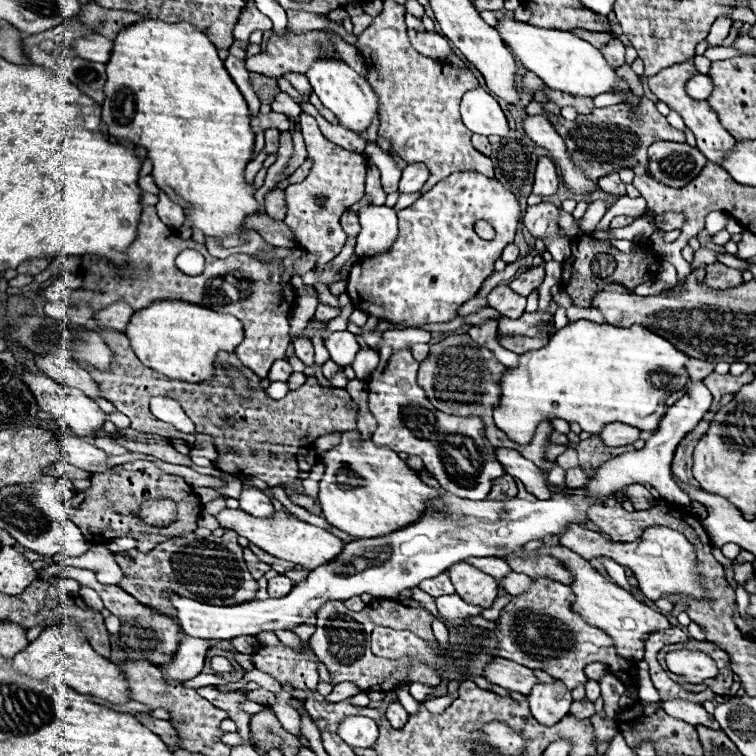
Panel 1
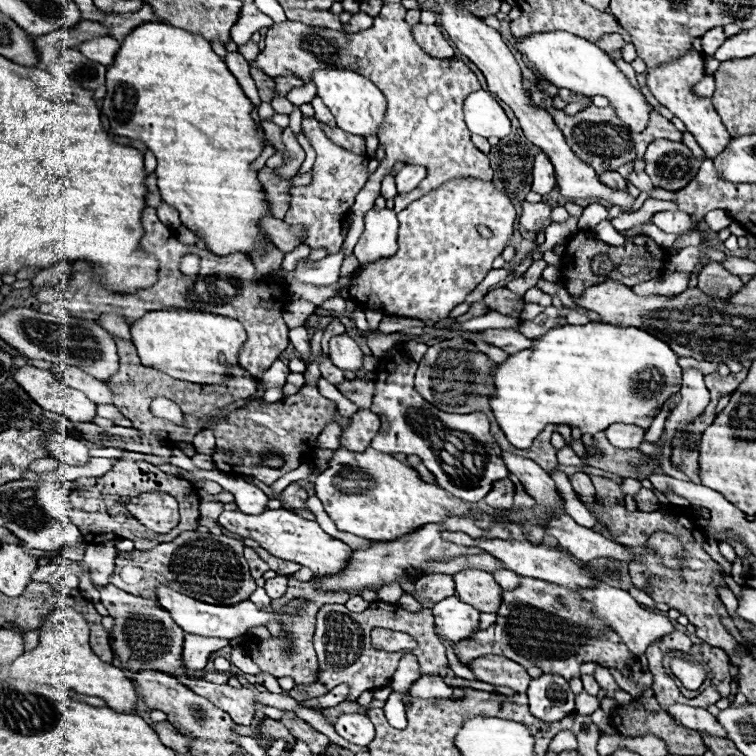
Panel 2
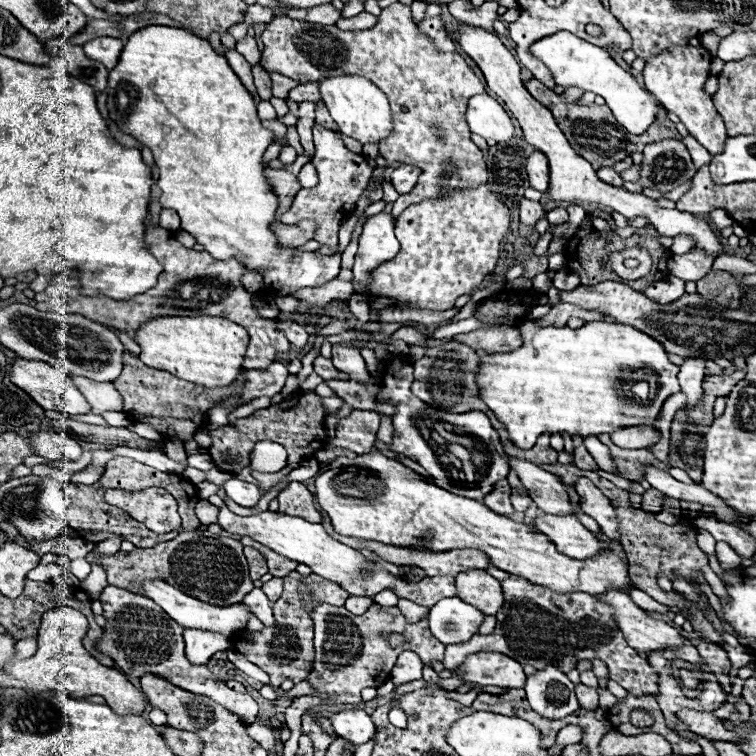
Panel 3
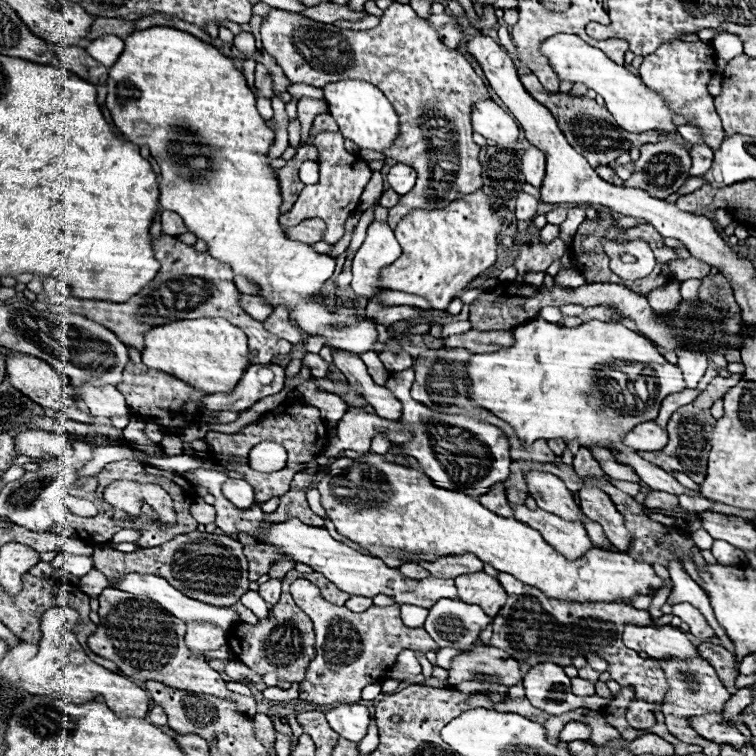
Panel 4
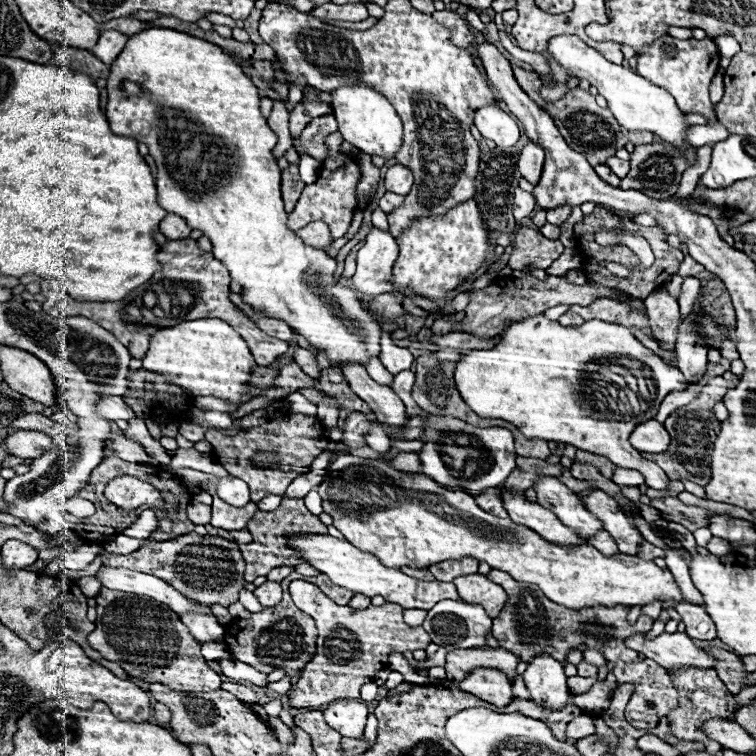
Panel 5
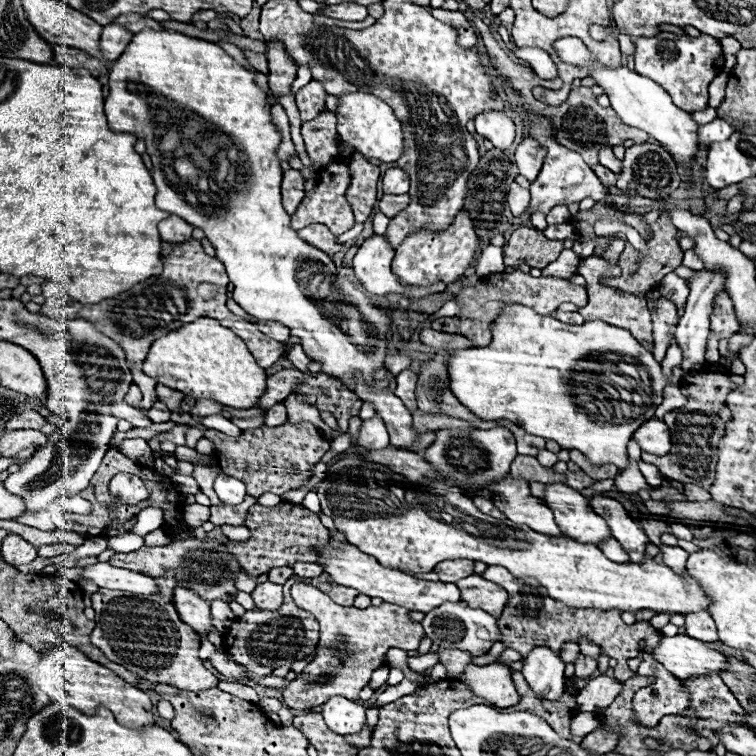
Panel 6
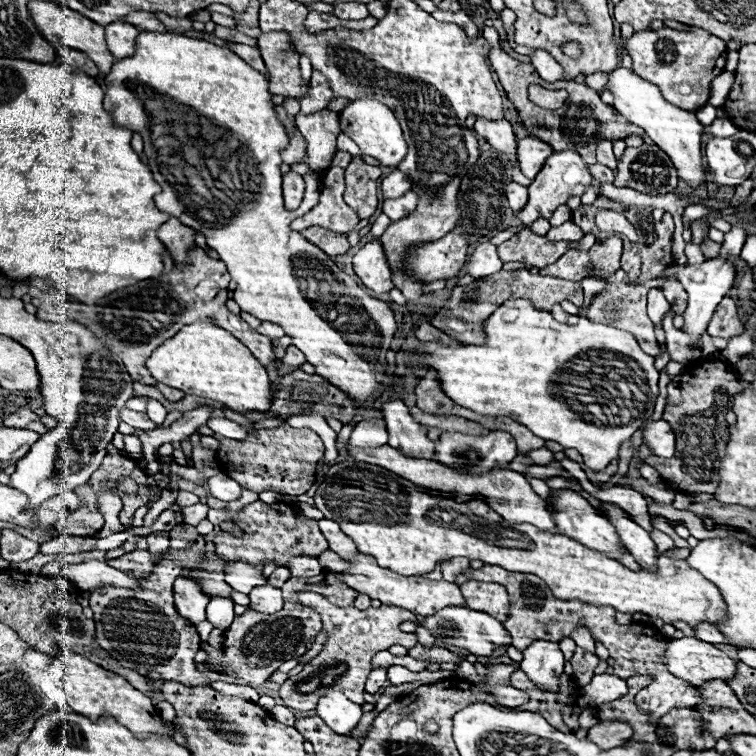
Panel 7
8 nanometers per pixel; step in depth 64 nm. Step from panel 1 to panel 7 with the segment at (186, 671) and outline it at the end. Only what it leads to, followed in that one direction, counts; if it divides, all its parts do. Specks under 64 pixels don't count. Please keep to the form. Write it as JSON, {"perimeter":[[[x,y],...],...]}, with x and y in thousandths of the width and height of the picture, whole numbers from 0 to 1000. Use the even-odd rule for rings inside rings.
{"perimeter":[[[241,759],[233,770],[230,770],[230,786],[233,786],[233,807],[238,810],[238,815],[243,815],[251,825],[265,825],[272,820],[272,802],[278,796],[278,791],[270,786],[259,770],[249,767],[246,759]]]}

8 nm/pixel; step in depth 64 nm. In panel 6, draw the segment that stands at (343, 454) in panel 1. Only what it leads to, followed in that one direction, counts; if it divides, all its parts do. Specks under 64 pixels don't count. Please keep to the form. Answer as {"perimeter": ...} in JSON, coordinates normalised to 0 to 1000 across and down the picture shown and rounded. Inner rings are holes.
{"perimeter":[[[452,606],[434,619],[434,630],[421,640],[418,651],[426,667],[426,677],[437,683],[444,698],[458,709],[458,714],[474,722],[479,730],[495,735],[505,749],[524,751],[537,759],[569,757],[579,743],[587,741],[630,741],[643,743],[646,749],[667,749],[683,765],[706,765],[722,780],[725,788],[751,799],[757,804],[791,804],[791,807],[810,807],[817,804],[823,810],[841,810],[841,807],[868,807],[884,812],[910,812],[937,804],[937,791],[926,772],[905,759],[889,757],[881,746],[870,746],[865,741],[852,743],[831,743],[817,746],[804,741],[786,720],[767,720],[757,712],[730,712],[701,701],[693,693],[680,693],[675,688],[656,688],[646,680],[638,680],[627,667],[624,659],[614,656],[611,651],[595,651],[595,643],[585,638],[540,638],[534,630],[521,627],[508,614],[487,611],[479,606]],[[574,672],[587,680],[598,680],[595,690],[574,683]]]}

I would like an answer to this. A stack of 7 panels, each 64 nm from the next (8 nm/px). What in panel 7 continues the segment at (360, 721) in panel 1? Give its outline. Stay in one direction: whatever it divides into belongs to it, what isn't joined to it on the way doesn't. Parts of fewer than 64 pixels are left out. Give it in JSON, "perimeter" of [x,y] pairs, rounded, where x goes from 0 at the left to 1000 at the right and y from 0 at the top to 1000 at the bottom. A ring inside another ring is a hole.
{"perimeter":[[[437,915],[426,921],[418,942],[444,971],[463,971],[481,944],[476,931],[463,929],[450,915]]]}

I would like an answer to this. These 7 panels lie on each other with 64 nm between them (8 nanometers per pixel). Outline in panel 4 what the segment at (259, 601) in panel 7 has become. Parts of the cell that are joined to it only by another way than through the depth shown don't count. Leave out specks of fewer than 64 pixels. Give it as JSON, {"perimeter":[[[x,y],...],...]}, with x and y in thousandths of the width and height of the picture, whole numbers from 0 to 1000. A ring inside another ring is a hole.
{"perimeter":[[[357,765],[354,770],[344,772],[341,783],[344,783],[344,788],[347,788],[354,799],[365,799],[365,796],[368,796],[368,791],[370,791],[370,767]]]}

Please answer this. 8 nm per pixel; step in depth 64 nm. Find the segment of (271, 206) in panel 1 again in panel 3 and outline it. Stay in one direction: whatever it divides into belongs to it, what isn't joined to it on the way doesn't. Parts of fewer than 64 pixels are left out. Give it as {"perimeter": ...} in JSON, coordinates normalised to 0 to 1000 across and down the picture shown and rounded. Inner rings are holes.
{"perimeter":[[[402,200],[399,205],[394,206],[394,212],[384,220],[376,220],[373,225],[360,225],[360,222],[349,222],[349,233],[360,249],[360,254],[365,257],[368,262],[368,278],[365,278],[365,286],[373,286],[384,272],[386,272],[386,265],[392,259],[392,254],[399,249],[394,241],[392,241],[392,233],[397,228],[397,222],[409,214],[413,206],[405,204]]]}

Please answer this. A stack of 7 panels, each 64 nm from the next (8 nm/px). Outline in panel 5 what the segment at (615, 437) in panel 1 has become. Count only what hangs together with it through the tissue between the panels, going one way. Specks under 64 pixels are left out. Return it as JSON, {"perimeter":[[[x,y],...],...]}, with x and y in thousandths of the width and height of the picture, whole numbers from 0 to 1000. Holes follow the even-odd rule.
{"perimeter":[[[857,556],[849,558],[847,563],[839,566],[839,571],[833,574],[833,587],[847,595],[847,598],[860,598],[860,601],[873,601],[884,593],[886,587],[886,577],[878,569],[878,563],[868,556]]]}

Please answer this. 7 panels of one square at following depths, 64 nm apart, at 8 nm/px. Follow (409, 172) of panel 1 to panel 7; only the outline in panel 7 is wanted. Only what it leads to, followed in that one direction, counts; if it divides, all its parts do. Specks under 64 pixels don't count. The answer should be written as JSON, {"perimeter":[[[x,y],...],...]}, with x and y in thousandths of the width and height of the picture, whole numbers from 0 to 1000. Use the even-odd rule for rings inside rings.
{"perimeter":[[[519,225],[503,243],[508,262],[526,262],[542,251],[542,238],[529,225]]]}

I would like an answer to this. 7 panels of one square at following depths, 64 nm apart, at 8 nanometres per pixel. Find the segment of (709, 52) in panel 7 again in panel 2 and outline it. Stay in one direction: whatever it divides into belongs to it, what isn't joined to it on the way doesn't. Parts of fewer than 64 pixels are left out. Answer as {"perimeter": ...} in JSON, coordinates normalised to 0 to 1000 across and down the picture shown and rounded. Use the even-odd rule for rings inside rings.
{"perimeter":[[[913,66],[907,74],[881,82],[865,93],[860,93],[854,98],[854,111],[860,116],[860,122],[865,124],[865,130],[881,140],[889,151],[894,151],[910,169],[910,175],[918,177],[921,188],[926,190],[926,196],[931,198],[934,209],[947,209],[950,204],[958,201],[958,196],[963,193],[963,188],[968,185],[968,180],[960,175],[958,164],[952,161],[952,153],[947,151],[947,146],[942,143],[939,130],[923,130],[921,124],[915,124],[915,114],[931,101],[931,82],[929,82],[929,71],[921,66]]]}

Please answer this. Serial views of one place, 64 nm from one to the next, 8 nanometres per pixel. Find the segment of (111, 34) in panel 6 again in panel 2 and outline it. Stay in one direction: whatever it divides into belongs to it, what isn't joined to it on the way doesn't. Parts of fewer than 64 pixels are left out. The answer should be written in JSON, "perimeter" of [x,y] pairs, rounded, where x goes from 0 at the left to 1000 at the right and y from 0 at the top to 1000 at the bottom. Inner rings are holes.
{"perimeter":[[[124,48],[119,53],[111,53],[103,63],[114,77],[132,82],[138,87],[146,87],[156,69],[156,61],[159,58],[148,48]]]}

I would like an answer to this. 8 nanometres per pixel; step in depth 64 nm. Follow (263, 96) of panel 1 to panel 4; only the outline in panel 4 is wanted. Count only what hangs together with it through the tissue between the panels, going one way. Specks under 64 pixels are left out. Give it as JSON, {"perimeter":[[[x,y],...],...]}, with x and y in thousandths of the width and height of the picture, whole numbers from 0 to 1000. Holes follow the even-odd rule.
{"perimeter":[[[339,85],[339,119],[349,127],[349,130],[360,130],[360,103],[354,98],[354,93],[347,85]]]}

